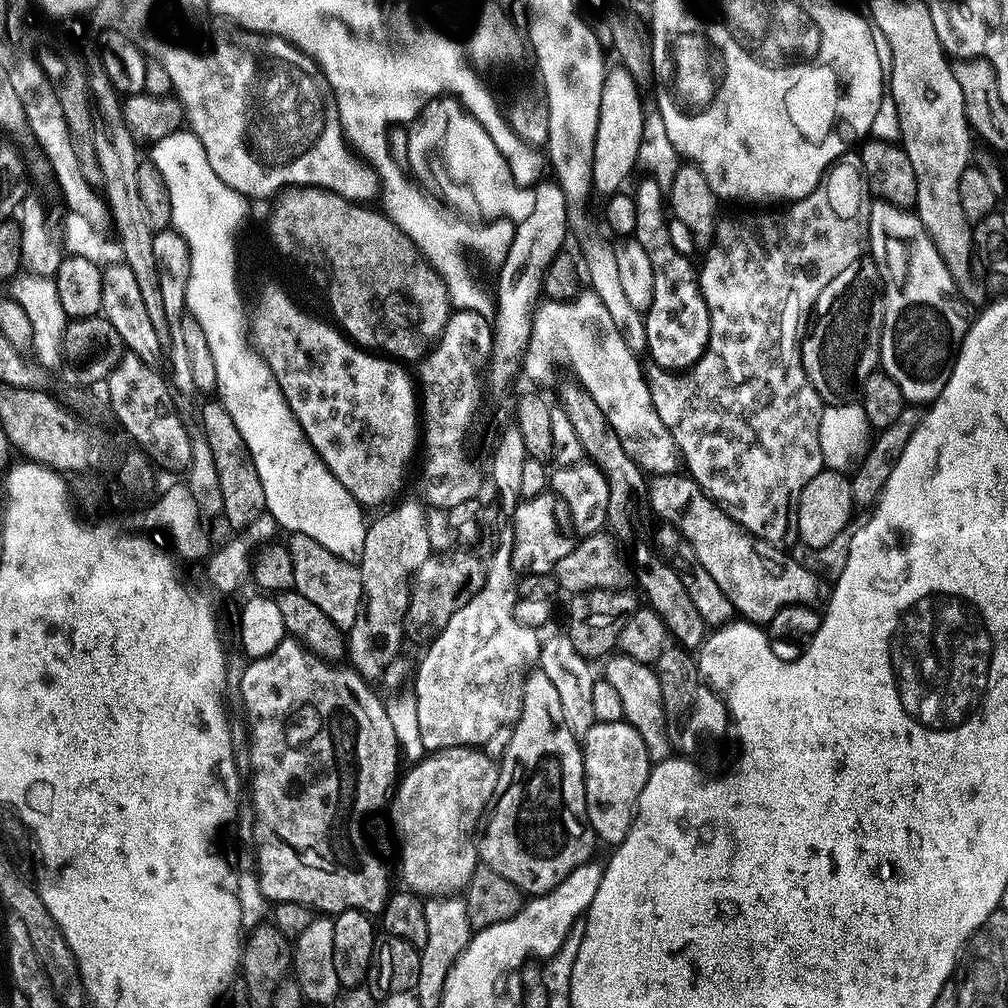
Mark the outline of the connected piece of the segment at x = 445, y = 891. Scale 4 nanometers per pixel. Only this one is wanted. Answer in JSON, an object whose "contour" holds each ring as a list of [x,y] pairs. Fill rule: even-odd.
{"contour":[[[475,747],[470,748],[449,748],[441,750],[435,754],[425,755],[424,759],[413,763],[408,773],[399,777],[394,791],[390,796],[390,824],[396,827],[396,836],[400,839],[400,876],[404,879],[403,887],[411,890],[424,898],[452,898],[457,894],[463,893],[468,887],[470,878],[474,874],[478,863],[478,840],[472,831],[477,831],[486,809],[491,805],[496,794],[496,773],[498,764],[495,759],[488,756],[484,750],[477,750]]]}

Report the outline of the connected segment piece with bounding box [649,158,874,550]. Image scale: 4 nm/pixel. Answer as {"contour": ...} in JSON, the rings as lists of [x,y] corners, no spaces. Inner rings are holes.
{"contour":[[[841,158],[824,173],[824,178],[819,186],[810,195],[801,200],[789,203],[788,210],[784,212],[764,212],[761,216],[732,216],[729,220],[721,219],[716,226],[715,243],[720,244],[724,251],[724,264],[728,267],[728,276],[716,276],[712,280],[712,288],[716,291],[716,300],[724,304],[721,308],[713,307],[710,312],[712,321],[712,331],[708,333],[708,349],[705,350],[699,362],[687,369],[684,374],[687,380],[672,380],[672,370],[667,376],[660,376],[660,372],[652,372],[652,387],[650,392],[656,392],[654,406],[671,432],[674,442],[679,448],[679,455],[683,463],[688,463],[687,475],[692,477],[701,489],[713,500],[731,509],[730,515],[742,525],[746,531],[753,536],[764,540],[773,549],[788,548],[798,540],[798,502],[801,500],[802,490],[814,474],[818,474],[816,467],[820,464],[819,449],[816,449],[816,421],[818,415],[816,391],[814,386],[808,383],[808,376],[800,377],[803,370],[796,364],[795,339],[793,333],[798,332],[796,326],[796,316],[800,316],[800,300],[808,296],[808,288],[819,287],[825,280],[834,279],[838,274],[842,274],[840,268],[846,272],[844,264],[848,265],[848,260],[852,256],[861,259],[856,255],[859,252],[862,256],[866,250],[860,247],[860,240],[870,240],[868,235],[868,209],[873,203],[874,196],[870,191],[869,177],[865,176],[864,169],[855,159]]]}

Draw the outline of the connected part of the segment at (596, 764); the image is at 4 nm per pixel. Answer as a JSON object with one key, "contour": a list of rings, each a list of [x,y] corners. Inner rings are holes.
{"contour":[[[623,719],[597,723],[586,737],[586,783],[588,786],[588,821],[596,832],[597,841],[619,842],[626,838],[630,818],[636,815],[636,797],[642,790],[644,781],[652,771],[653,761],[644,750],[642,738],[636,735]]]}

